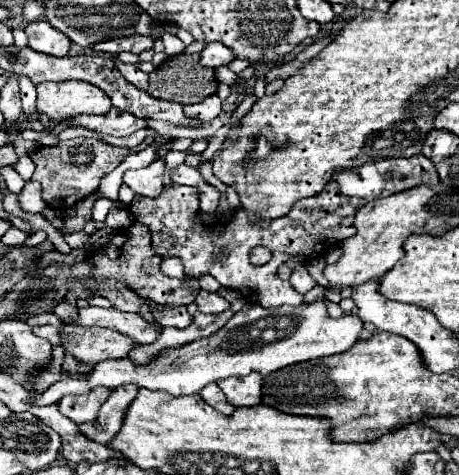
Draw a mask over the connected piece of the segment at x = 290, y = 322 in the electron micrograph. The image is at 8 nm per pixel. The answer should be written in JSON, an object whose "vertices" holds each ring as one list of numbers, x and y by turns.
{"vertices":[[313,301,307,305,299,305,299,307,283,305,283,307,273,307,273,309,265,309,261,305,249,303,241,311,237,311,221,331,217,331,215,335,207,339,189,343,179,349,163,351,163,355,159,355,153,363,145,367,133,365,131,359,109,359,105,363,97,363,87,379,79,379,69,373,63,373,61,381,49,387,43,395,35,393,33,401,51,405,51,403,57,403,65,395,81,395,85,391,91,391,97,385,115,389,127,383,135,383,137,387,145,387,151,391,165,391,173,395,193,395,193,393,199,393,207,383,213,383,219,379,243,377,253,371,265,377,287,365,343,353,359,339,361,329,363,329,363,323,353,313,343,315,339,319,329,317,323,301]]}

